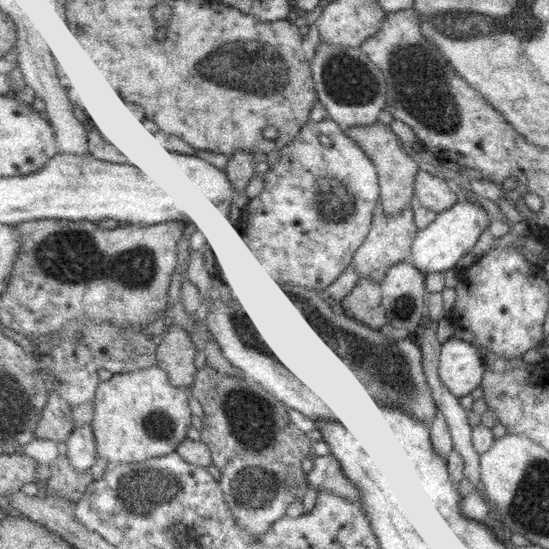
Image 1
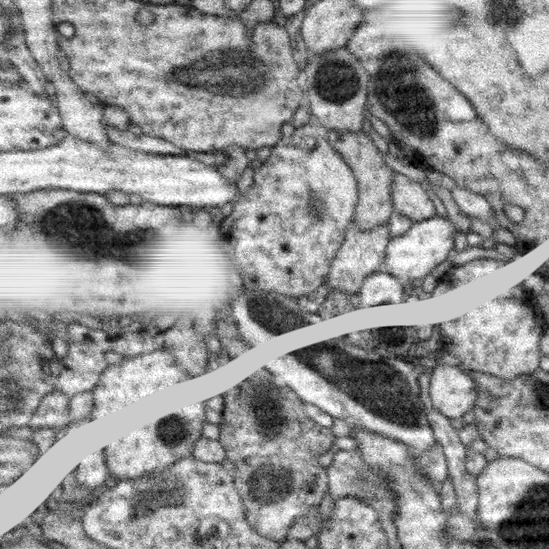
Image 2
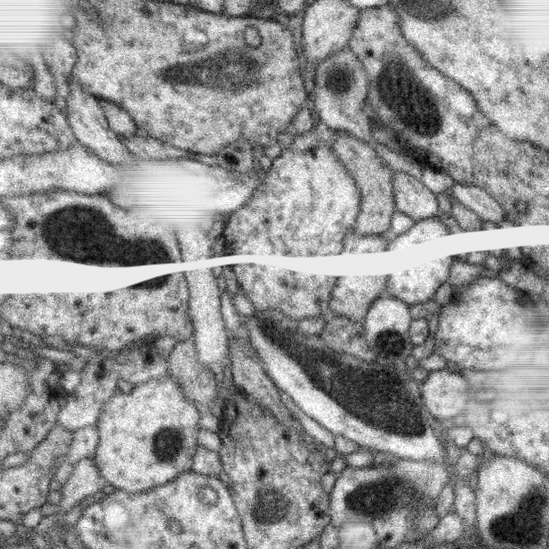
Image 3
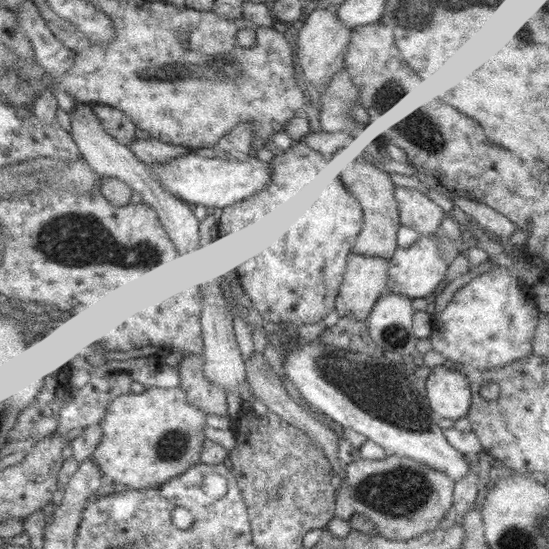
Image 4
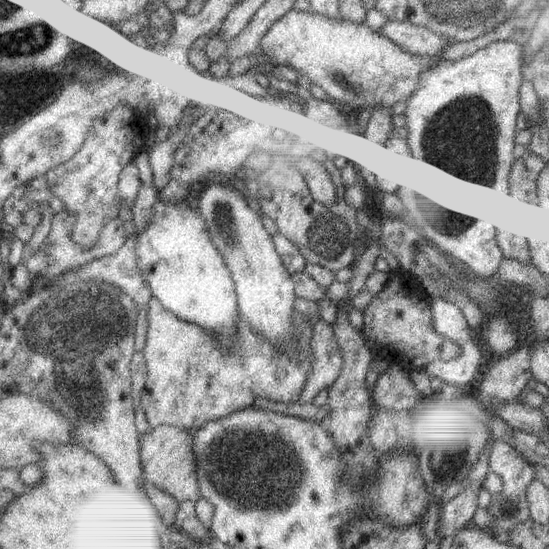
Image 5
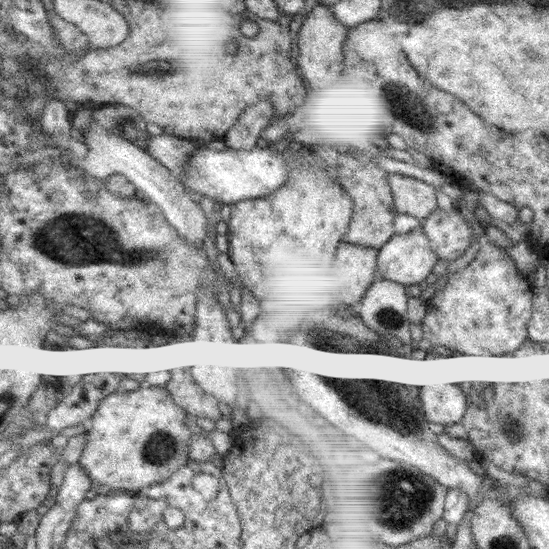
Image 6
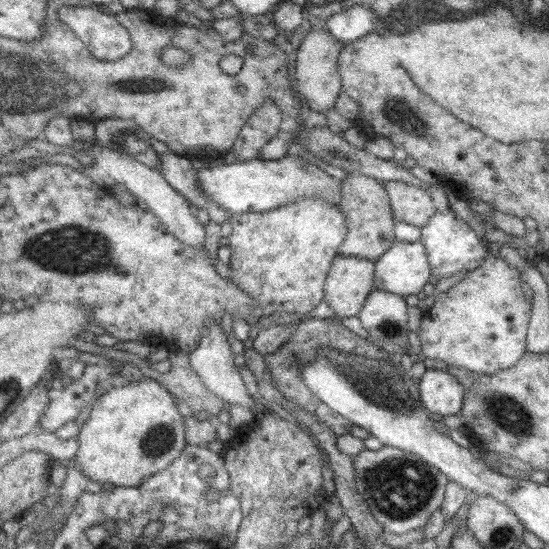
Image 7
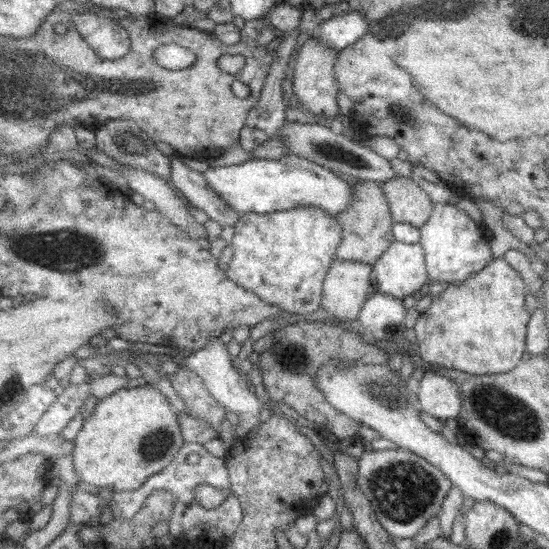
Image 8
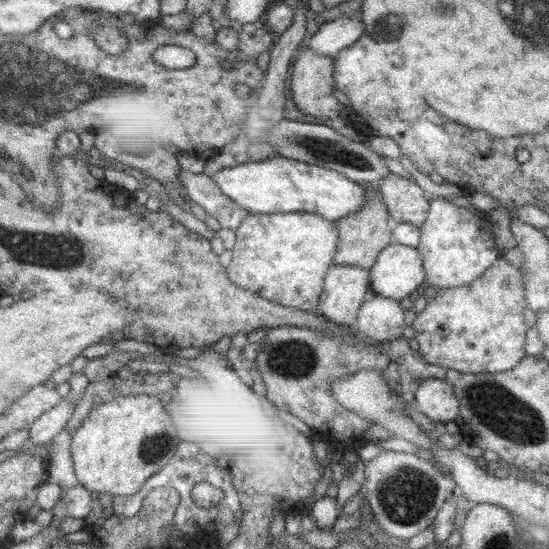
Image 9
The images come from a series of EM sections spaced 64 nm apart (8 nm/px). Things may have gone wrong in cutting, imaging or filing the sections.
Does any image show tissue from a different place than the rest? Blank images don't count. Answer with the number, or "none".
5

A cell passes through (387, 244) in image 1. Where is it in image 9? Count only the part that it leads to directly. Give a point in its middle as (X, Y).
(346, 289)

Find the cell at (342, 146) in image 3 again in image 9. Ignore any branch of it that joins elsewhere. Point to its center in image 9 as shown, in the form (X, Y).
(364, 235)

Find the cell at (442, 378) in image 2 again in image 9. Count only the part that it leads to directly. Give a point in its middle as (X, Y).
(436, 398)

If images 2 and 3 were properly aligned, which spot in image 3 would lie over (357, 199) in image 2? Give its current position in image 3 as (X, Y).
(360, 200)

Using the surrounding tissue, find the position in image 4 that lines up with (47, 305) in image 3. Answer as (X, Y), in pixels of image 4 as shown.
(39, 280)

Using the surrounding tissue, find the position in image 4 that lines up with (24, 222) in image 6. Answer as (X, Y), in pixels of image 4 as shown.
(20, 224)

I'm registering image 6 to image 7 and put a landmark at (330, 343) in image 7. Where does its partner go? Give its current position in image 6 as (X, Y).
(330, 333)

